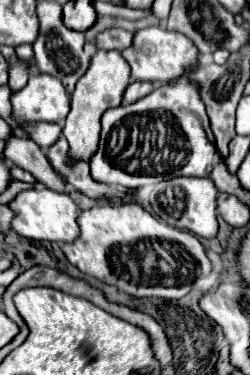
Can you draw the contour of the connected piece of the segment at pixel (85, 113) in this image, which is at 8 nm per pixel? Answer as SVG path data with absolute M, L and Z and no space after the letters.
M98 50L92 56L90 68L76 82L76 90L72 92L72 100L70 100L70 112L62 126L62 134L66 136L66 140L72 148L72 156L84 156L84 160L90 160L90 156L92 156L92 152L96 152L96 144L98 144L100 116L108 108L122 102L122 94L128 84L130 84L130 66L118 50Z

